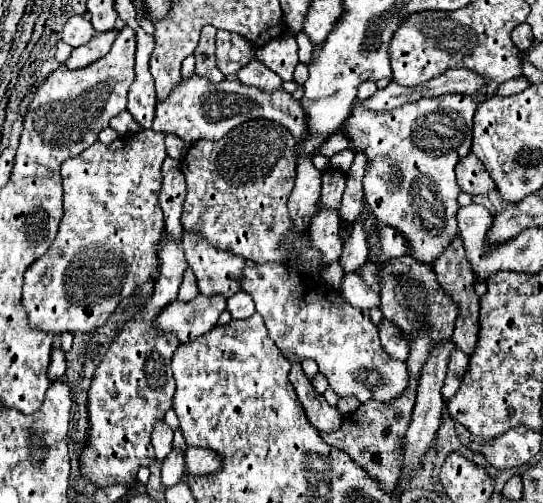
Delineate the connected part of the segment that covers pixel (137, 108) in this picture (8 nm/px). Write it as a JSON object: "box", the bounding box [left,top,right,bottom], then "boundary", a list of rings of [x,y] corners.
{"box":[127,28,155,130],"boundary":[[[137,28],[137,62],[135,62],[135,82],[129,90],[127,110],[133,114],[135,122],[145,130],[151,128],[155,116],[155,86],[149,72],[149,52],[153,52],[153,40],[145,30]]]}

